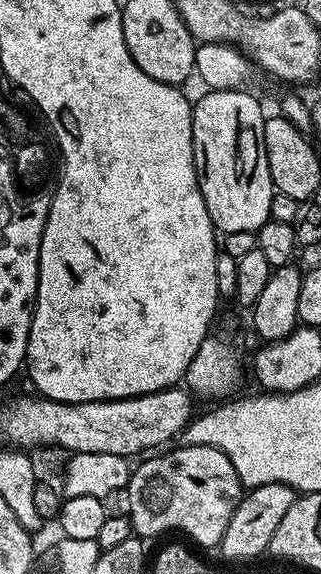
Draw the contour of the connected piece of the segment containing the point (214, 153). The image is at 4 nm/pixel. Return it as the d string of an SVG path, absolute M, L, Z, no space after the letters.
M207 90L192 107L192 141L194 142L194 168L198 174L200 193L208 209L208 217L222 235L228 233L257 233L267 223L272 209L275 189L270 181L268 161L264 158L262 146L262 107L249 95L249 90L212 91Z

